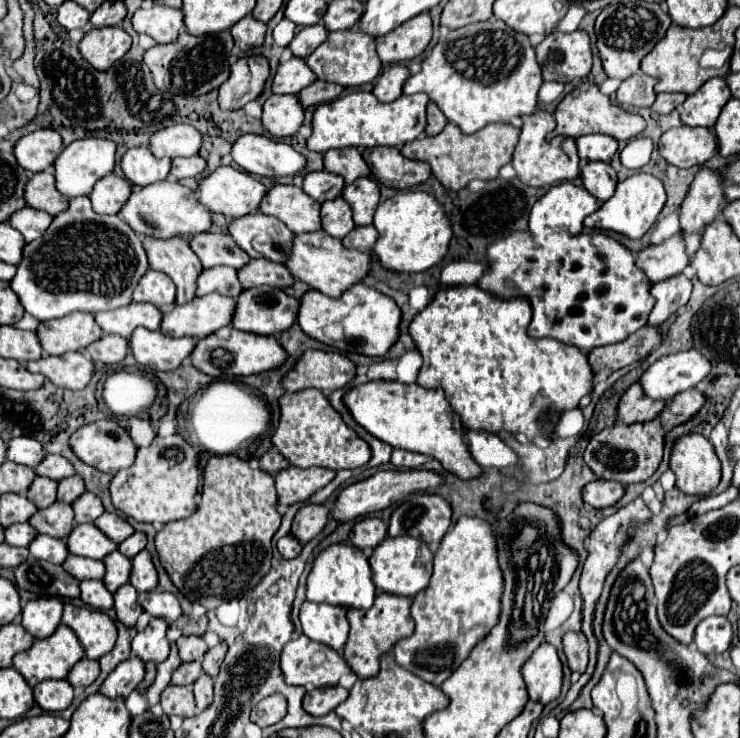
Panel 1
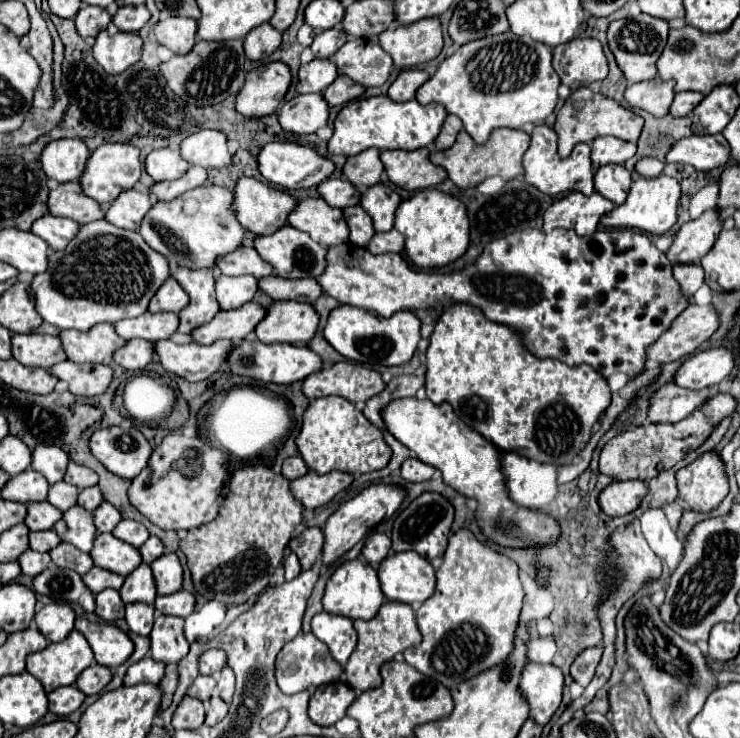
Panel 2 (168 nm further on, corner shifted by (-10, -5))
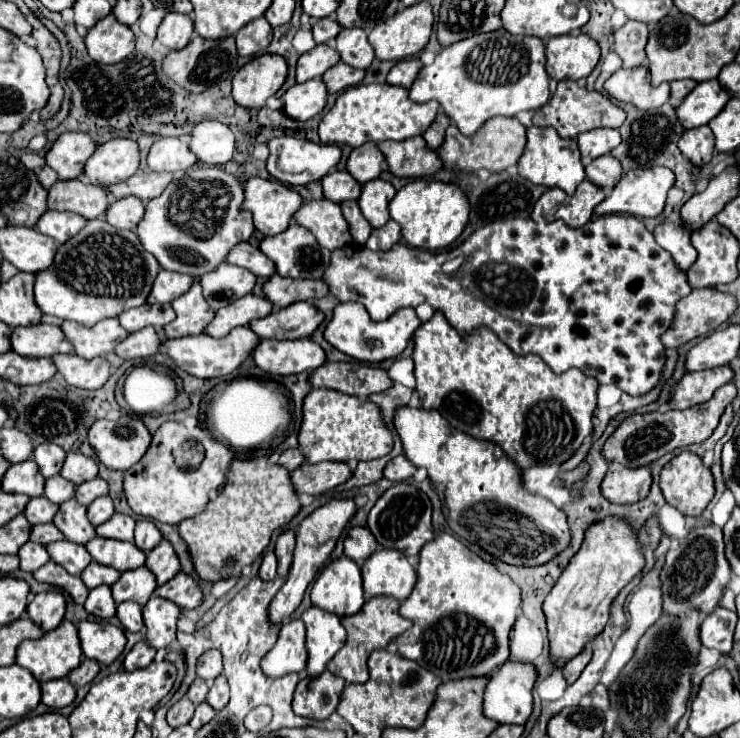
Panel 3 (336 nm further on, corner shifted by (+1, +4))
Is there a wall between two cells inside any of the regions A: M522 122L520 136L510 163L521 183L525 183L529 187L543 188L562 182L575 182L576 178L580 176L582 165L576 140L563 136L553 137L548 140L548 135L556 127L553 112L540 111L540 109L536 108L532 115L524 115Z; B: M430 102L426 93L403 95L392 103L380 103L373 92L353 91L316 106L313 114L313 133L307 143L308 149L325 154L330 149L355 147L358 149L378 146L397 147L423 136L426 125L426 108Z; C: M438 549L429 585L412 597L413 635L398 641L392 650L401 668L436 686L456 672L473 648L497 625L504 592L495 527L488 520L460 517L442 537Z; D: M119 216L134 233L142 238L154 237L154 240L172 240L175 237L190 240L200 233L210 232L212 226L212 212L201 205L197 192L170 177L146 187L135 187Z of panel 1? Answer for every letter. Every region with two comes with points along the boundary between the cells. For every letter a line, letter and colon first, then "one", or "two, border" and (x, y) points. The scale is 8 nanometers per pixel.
A: one
B: one
C: one
D: one

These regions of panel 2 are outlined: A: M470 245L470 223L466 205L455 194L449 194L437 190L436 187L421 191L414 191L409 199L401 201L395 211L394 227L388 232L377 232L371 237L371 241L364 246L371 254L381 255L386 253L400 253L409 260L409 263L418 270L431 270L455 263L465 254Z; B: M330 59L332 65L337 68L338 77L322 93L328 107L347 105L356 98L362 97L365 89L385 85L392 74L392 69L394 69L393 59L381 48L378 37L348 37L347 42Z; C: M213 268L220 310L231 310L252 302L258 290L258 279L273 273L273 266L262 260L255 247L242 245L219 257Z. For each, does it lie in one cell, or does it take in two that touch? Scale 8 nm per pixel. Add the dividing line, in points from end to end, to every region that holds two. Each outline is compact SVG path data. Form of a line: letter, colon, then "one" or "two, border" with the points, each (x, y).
A: two, border (394, 226), (403, 236), (403, 253)
B: two, border (338, 76), (344, 75), (349, 77), (366, 88)
C: two, border (215, 274), (232, 276), (249, 274), (258, 278)

